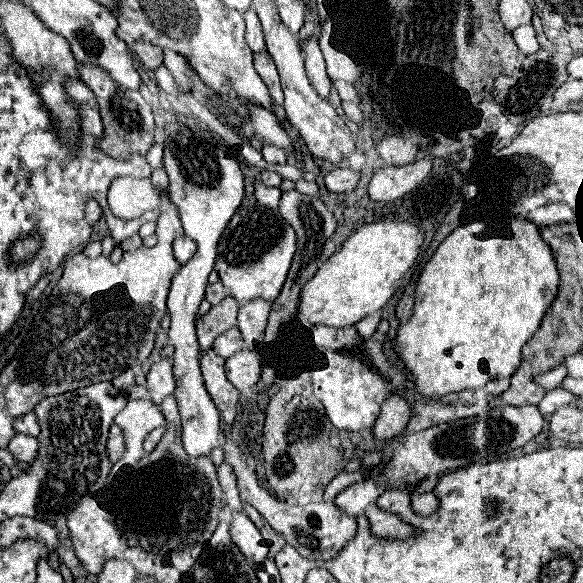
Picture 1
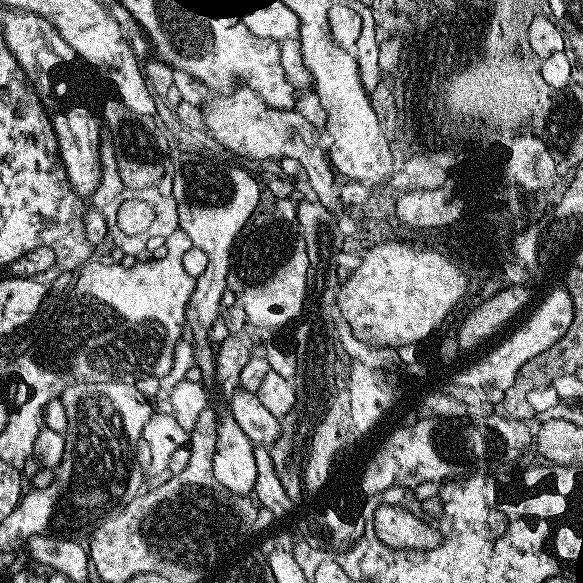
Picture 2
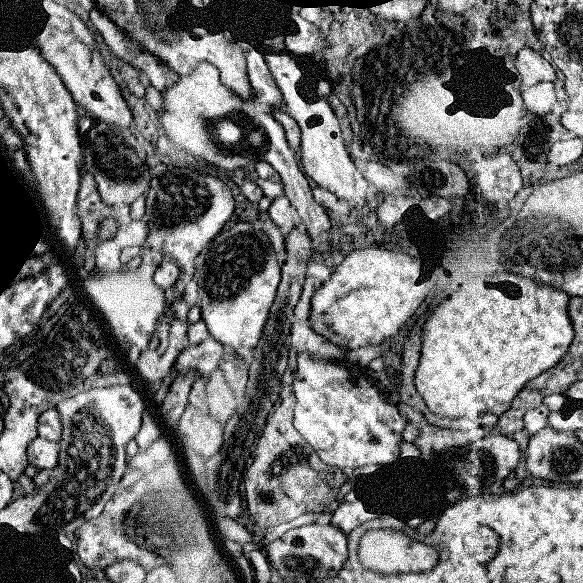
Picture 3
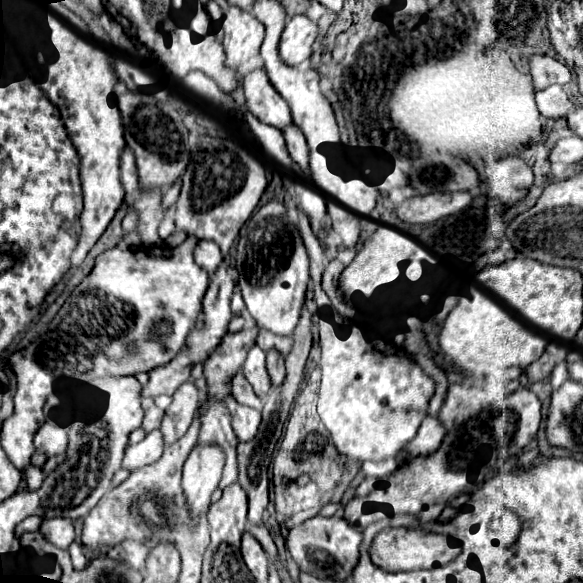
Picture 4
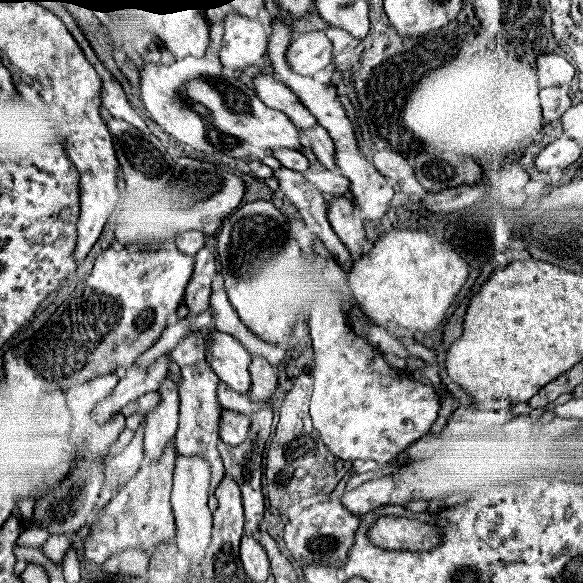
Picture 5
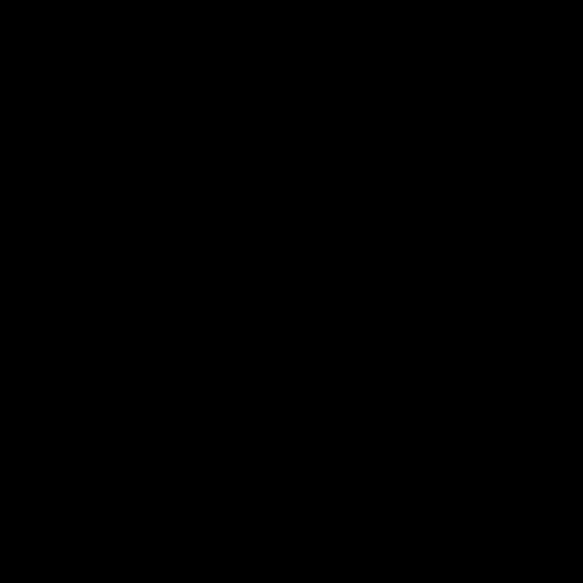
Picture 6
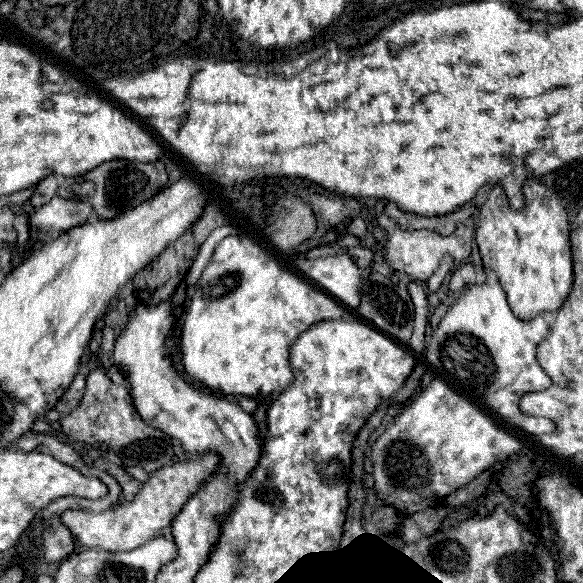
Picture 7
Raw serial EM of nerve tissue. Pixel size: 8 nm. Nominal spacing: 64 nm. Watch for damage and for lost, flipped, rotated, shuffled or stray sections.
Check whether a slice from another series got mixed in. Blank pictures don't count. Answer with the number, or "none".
7

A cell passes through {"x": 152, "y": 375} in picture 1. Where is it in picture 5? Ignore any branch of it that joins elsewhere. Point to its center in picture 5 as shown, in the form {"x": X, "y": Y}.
{"x": 161, "y": 426}

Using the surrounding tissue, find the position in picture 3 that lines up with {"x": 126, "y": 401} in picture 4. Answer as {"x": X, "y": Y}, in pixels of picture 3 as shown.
{"x": 123, "y": 410}

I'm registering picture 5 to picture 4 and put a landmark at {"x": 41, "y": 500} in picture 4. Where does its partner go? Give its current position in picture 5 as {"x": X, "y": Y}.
{"x": 34, "y": 519}

